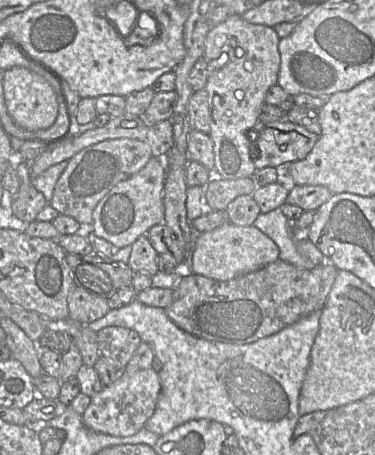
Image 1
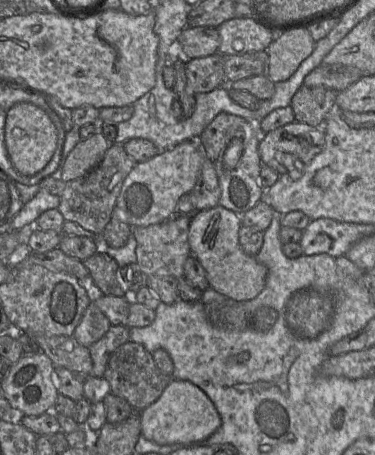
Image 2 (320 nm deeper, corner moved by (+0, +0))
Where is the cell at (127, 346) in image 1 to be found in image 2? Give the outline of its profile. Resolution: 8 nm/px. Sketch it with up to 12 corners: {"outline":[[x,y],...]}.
{"outline":[[133,341],[110,355],[103,377],[137,412],[172,380]]}

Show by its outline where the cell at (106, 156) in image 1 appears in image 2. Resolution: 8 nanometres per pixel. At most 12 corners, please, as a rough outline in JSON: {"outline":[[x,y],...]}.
{"outline":[[112,143],[66,183],[59,212],[101,236],[135,164]]}

